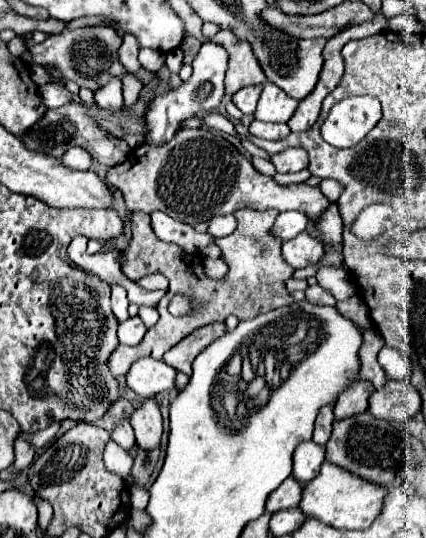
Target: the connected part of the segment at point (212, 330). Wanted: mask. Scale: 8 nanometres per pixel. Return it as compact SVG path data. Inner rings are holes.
M212 322L208 326L202 326L196 332L188 334L180 344L176 344L176 348L170 348L164 354L164 362L168 366L176 368L178 372L190 374L192 362L198 356L198 352L202 352L202 348L206 348L206 344L210 344L216 336L222 336L224 332L226 332L226 326L222 322Z

